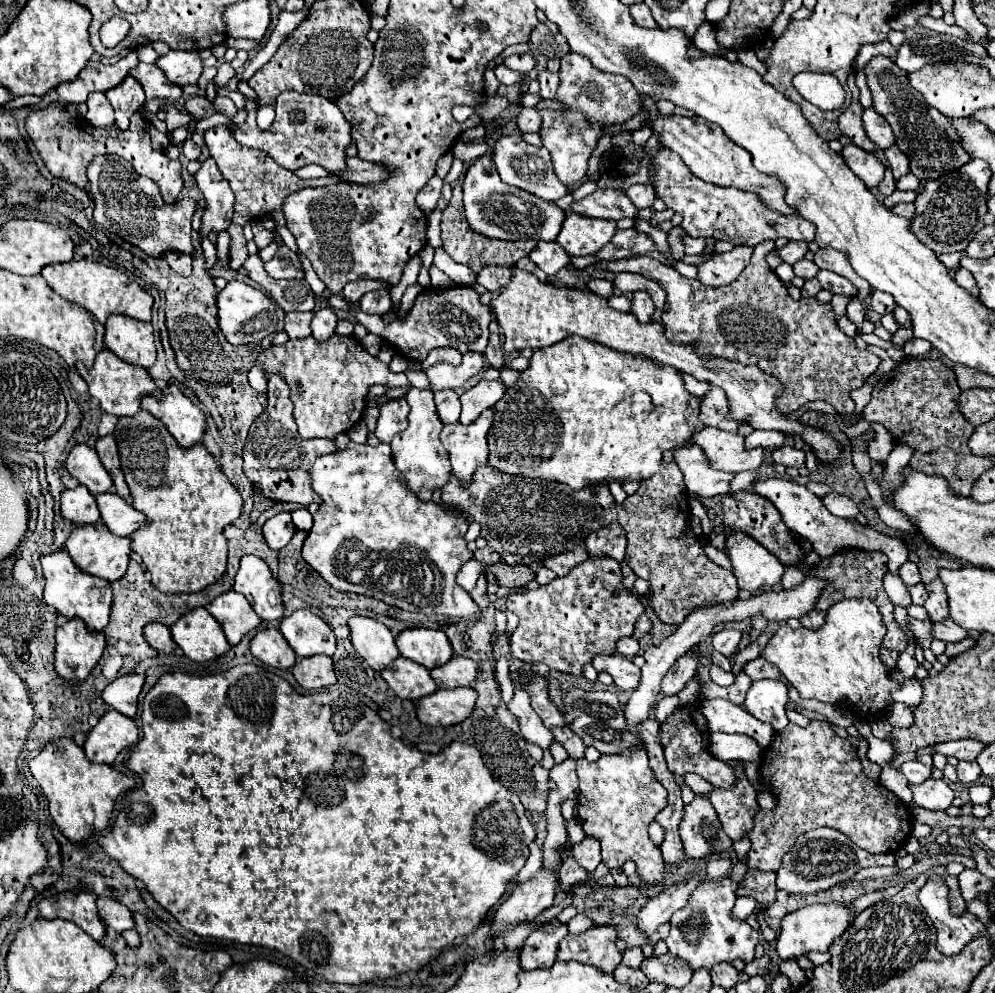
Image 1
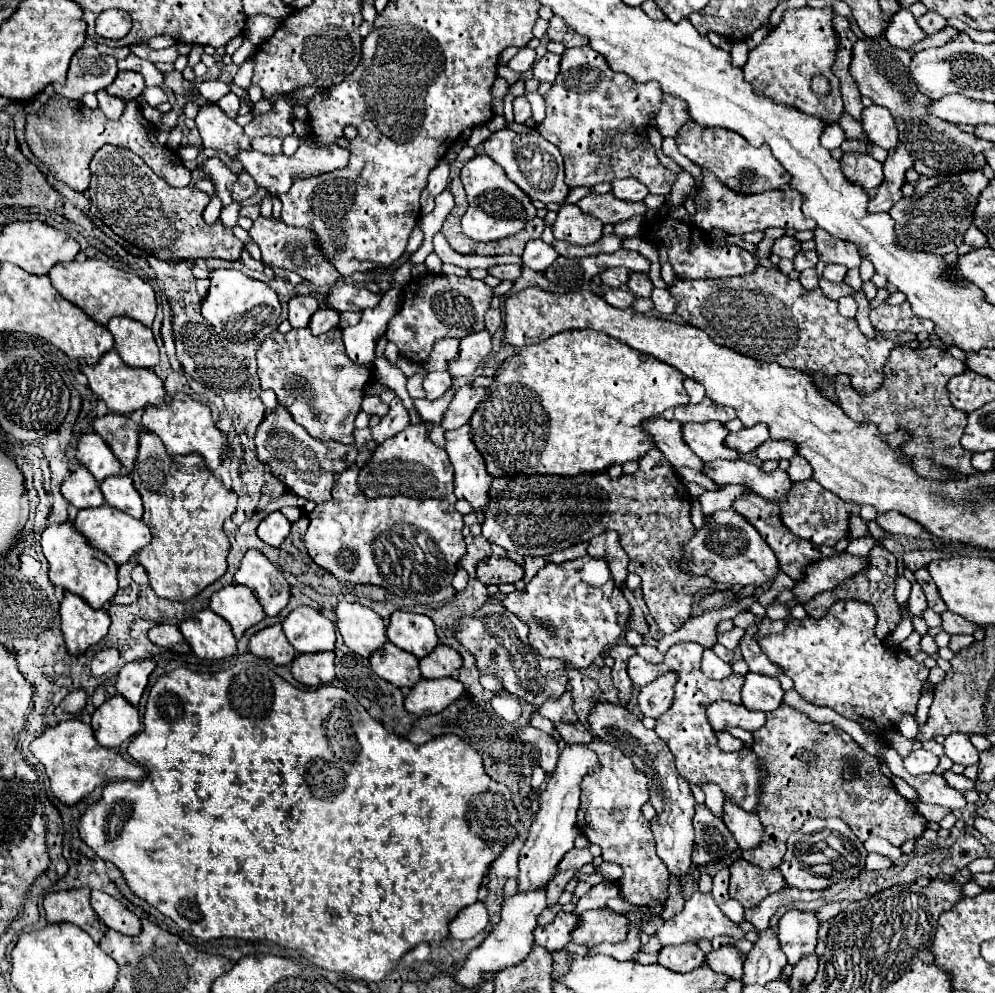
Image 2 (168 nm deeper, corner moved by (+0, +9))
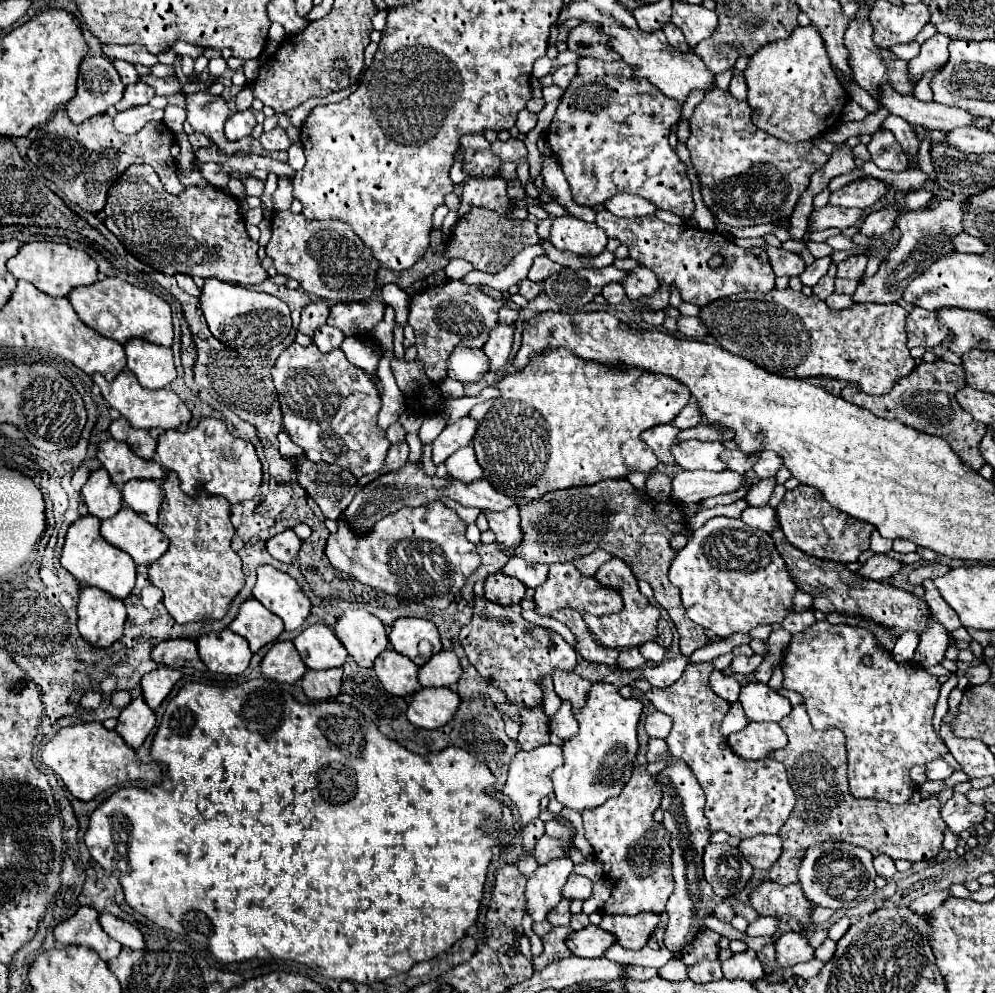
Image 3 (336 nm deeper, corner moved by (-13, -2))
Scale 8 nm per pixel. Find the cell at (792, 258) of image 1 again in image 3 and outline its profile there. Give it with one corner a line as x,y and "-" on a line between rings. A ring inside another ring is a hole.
769,245
763,247
763,251
767,253
769,263
773,265
775,275
789,275
789,277
795,277
795,275
801,275
801,271
805,269
805,261
803,261
801,255
797,255
797,253
783,251
783,249
769,247

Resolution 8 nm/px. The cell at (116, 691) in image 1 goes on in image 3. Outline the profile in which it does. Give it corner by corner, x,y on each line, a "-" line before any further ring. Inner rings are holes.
155,669
151,673
147,673
141,679
141,691
143,691
143,699
151,709
157,709
161,705
161,701
169,695
169,691
173,689
173,685
181,679
181,671
179,669

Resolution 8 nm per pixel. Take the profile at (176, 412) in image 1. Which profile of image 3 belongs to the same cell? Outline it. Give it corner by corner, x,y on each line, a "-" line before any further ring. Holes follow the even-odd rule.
201,417
197,427
189,431
169,429
161,433
157,441
157,457
161,465
179,475
181,489
187,495
197,495
201,487
209,495
223,495
229,503
243,503
257,495
263,475
255,447
251,445
251,453
233,453
231,443
235,437
227,431
223,421

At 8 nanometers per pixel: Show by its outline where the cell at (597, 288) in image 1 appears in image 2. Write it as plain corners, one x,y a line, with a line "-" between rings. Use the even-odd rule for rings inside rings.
606,288
604,292
604,300
614,306
614,308
620,308
620,310
626,310
626,308
632,308
634,304
634,294
628,292
628,290
622,290
622,288

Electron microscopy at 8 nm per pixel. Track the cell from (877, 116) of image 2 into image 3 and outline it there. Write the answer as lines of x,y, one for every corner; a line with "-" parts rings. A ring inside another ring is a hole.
879,127
879,131
871,135
871,143
867,145
867,149
877,167
891,171
907,169
907,155
903,153
901,145
897,143
895,135
889,129

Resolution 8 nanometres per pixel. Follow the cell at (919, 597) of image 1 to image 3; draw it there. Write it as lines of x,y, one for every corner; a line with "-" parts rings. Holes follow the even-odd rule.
933,613
927,615
927,629
921,631
919,637
921,641
919,641
919,647
915,649
915,661
921,663
921,667
937,665
949,647
949,633
933,617

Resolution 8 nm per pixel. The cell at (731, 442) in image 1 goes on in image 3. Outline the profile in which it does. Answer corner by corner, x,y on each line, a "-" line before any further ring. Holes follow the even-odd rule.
687,439
673,445
671,453
679,467
683,469
707,469
707,471
725,471
727,465
719,459
725,451
721,441
699,441

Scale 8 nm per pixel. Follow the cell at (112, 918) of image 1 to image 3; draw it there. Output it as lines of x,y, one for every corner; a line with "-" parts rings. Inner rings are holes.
101,913
99,915
99,923
105,929
105,933
109,937
113,937
115,941
119,941
123,947
129,947
133,951
141,951
145,947
143,941
143,933
129,921
123,921
111,913

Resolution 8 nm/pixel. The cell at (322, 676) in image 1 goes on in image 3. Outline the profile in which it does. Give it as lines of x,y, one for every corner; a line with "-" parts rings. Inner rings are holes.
325,669
325,671
307,671
301,679
305,695
313,701
323,701
339,695
343,669

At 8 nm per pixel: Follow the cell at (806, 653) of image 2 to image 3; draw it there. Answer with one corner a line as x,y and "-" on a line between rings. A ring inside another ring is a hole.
815,621
801,633
795,633
785,657
781,671
785,675
783,687
793,689
805,697
805,707
815,729
837,727
847,737
847,777
853,797
905,803
909,801
915,785
909,777
913,765
925,765
933,759
939,759
949,749
935,735
931,719
933,709
939,697
941,683
935,675
927,673
921,665
897,663
887,649
877,643
877,637
869,627
851,627
851,625
831,625
827,621
-
871,657
871,665
865,665
863,659

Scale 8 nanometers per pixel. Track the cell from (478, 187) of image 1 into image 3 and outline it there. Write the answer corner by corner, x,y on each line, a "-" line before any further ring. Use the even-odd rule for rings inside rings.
497,175
489,177
469,177
463,185
463,197
461,201
469,205
477,205
483,209
491,209
499,217
509,219
513,225
521,225
519,219
513,219
511,213
515,209
513,199
509,199
507,193
507,181
499,179

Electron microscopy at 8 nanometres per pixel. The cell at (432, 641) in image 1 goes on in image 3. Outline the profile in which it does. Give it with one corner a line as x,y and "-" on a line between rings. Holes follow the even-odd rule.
403,617
395,621
389,633
389,643
395,651
409,657
417,665
425,665
433,655
437,655
443,649
437,627
427,619
413,617
-
419,641
429,641
431,651
427,655
419,653

